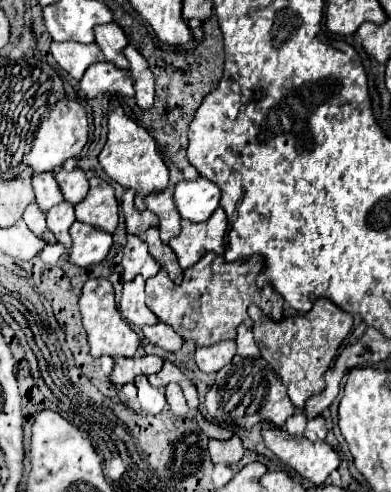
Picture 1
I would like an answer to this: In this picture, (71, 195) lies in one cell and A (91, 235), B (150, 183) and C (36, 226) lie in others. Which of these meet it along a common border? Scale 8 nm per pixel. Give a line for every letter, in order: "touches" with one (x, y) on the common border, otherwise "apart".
A: apart
B: apart
C: apart

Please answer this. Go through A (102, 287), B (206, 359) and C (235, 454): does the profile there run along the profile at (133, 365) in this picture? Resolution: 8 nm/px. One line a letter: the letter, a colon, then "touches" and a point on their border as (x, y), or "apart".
A: touches (125, 356)
B: apart
C: apart

